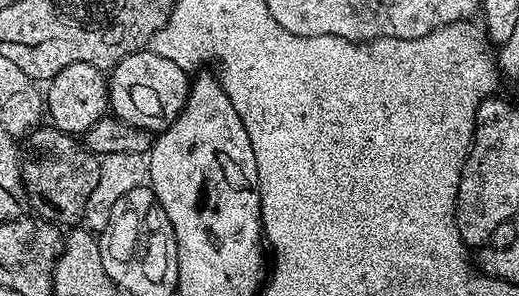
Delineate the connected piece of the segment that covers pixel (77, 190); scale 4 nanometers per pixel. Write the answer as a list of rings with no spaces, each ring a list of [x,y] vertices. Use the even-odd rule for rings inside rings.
[[[38,126],[28,133],[19,155],[21,181],[25,184],[25,195],[32,211],[40,219],[58,226],[76,225],[85,215],[87,198],[91,198],[95,182],[99,182],[99,157],[76,135],[60,132],[52,126]]]

